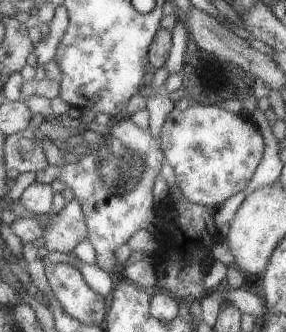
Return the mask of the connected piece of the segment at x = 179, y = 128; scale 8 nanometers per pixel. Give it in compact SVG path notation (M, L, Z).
M192 102L183 111L170 110L159 137L182 195L189 202L203 206L218 206L235 193L244 192L265 150L254 121L210 102L205 105Z

